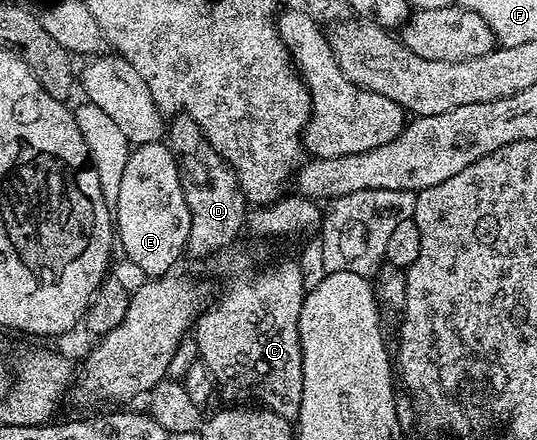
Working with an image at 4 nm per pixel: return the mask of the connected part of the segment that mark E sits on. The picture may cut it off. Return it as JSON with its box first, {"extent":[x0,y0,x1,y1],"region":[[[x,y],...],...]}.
{"extent":[115,143,191,278],"region":[[[168,143],[139,144],[130,151],[123,179],[119,186],[119,198],[115,209],[115,236],[125,256],[149,278],[172,273],[180,256],[186,255],[187,234],[191,234],[191,210],[187,210],[187,198],[183,198],[183,186],[179,182],[179,170]]]}

